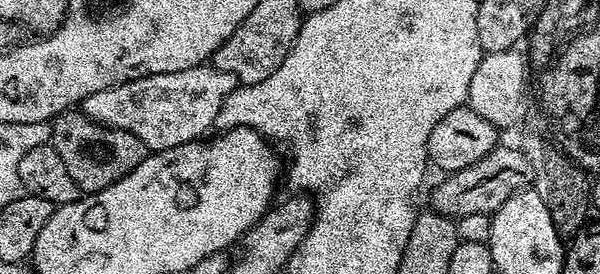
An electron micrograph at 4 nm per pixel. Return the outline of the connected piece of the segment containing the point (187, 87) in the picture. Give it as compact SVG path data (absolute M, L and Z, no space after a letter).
M204 64L185 68L181 72L150 74L93 92L93 96L81 103L81 109L101 124L133 132L137 140L147 145L148 151L154 152L202 139L208 133L206 130L215 126L221 104L225 104L227 97L236 89L233 75L221 72L213 64Z

